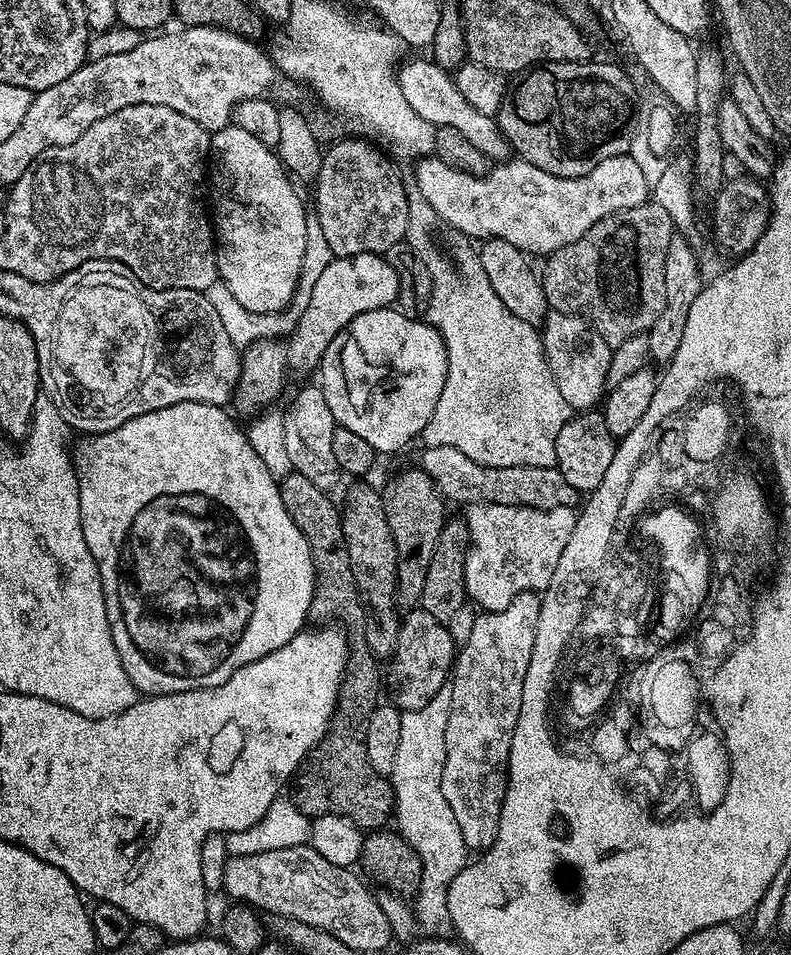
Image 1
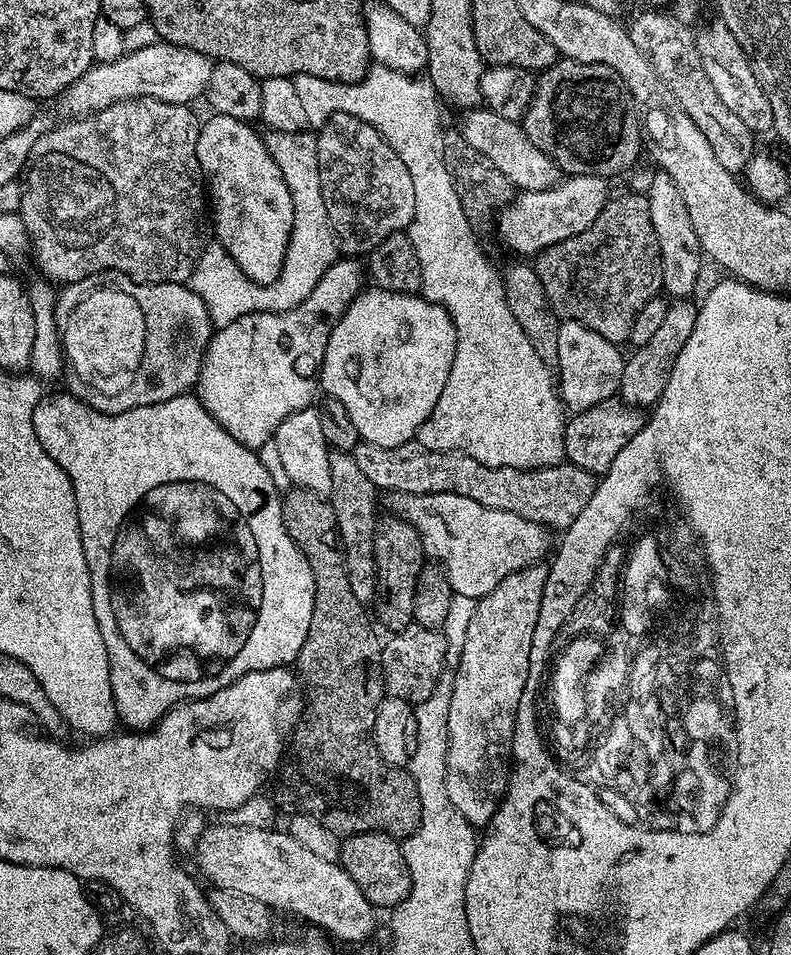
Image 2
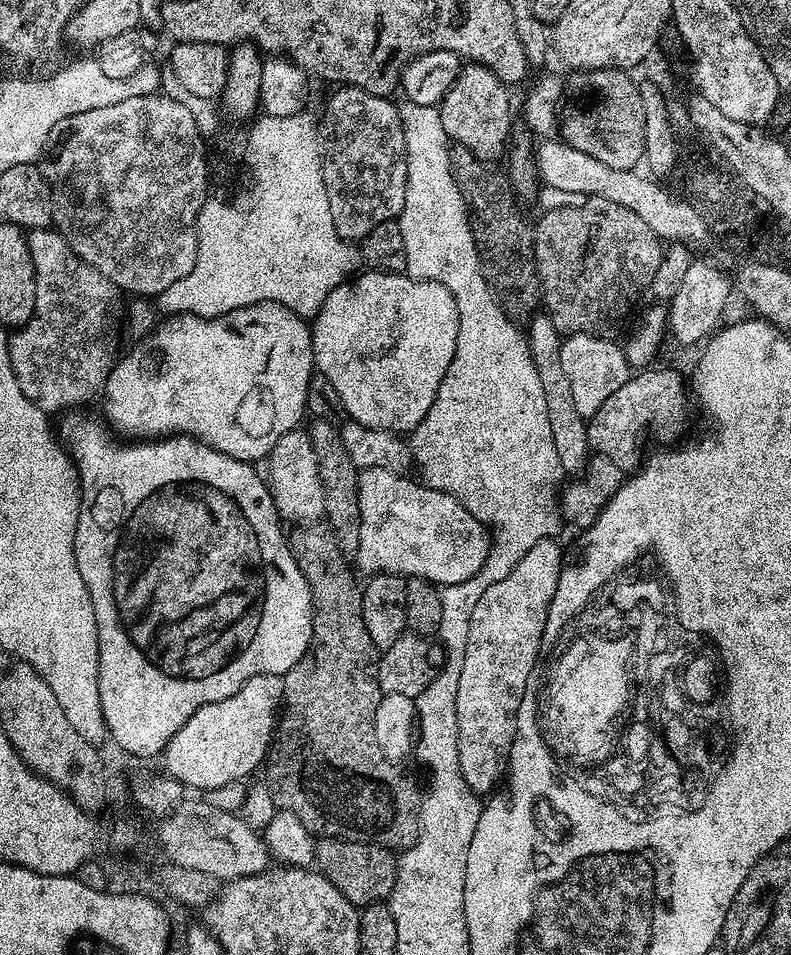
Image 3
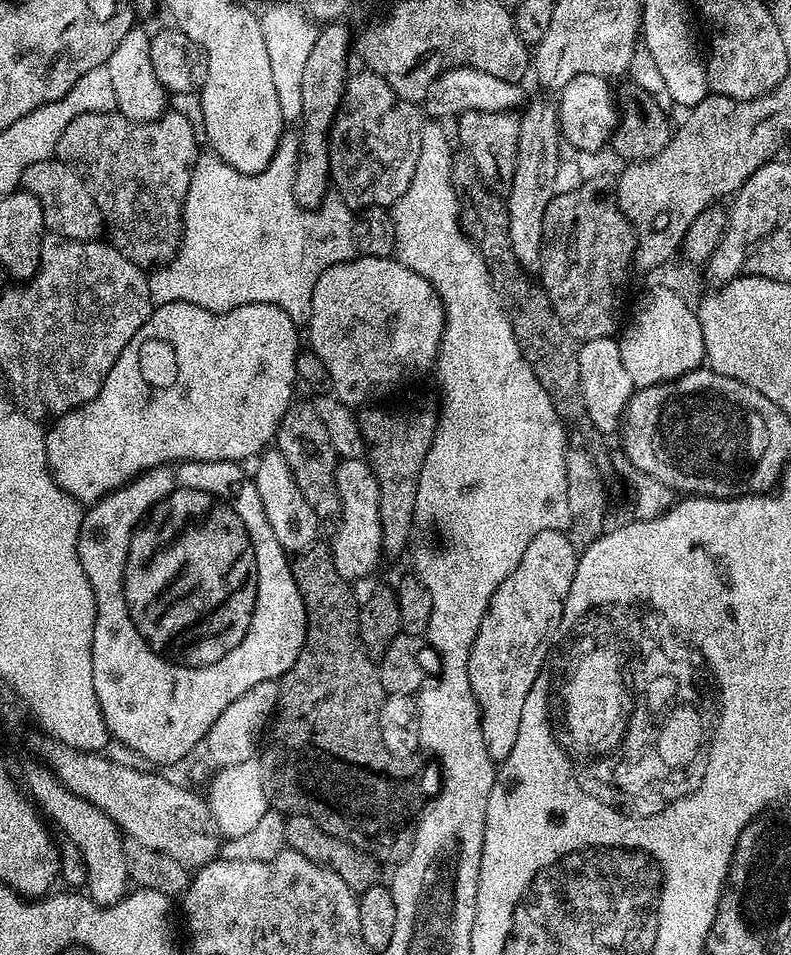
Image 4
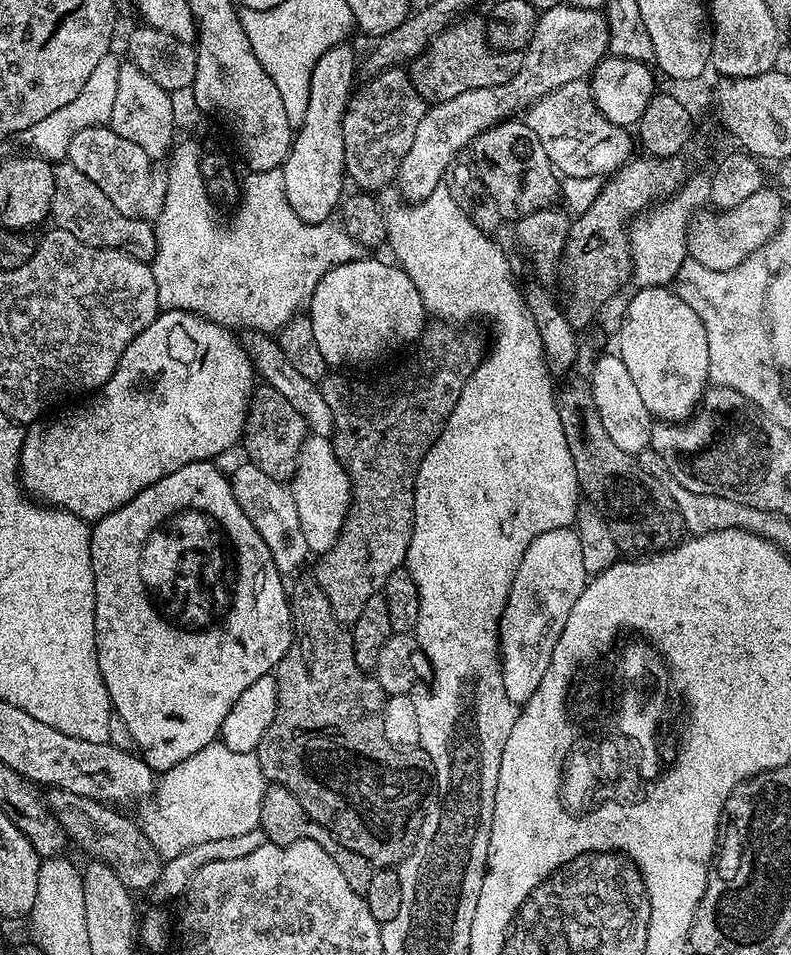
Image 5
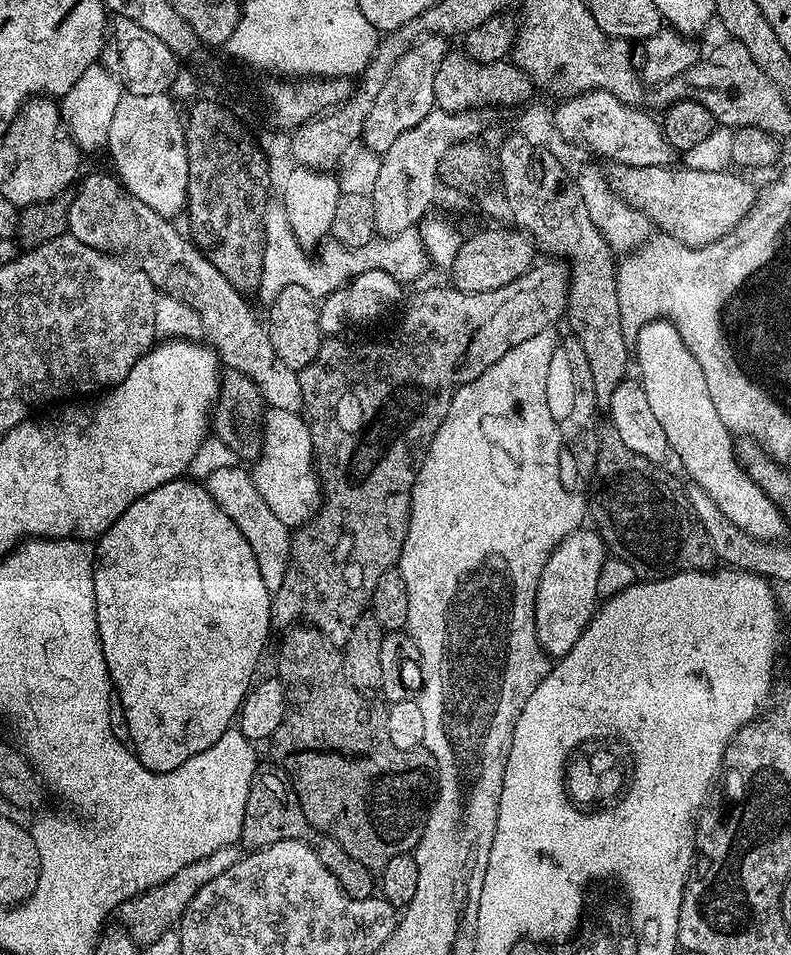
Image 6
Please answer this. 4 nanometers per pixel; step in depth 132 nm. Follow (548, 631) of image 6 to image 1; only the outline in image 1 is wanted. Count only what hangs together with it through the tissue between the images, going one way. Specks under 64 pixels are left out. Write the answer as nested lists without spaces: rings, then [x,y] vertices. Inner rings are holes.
[[[520,592],[506,606],[506,610],[497,612],[481,611],[474,622],[474,630],[470,630],[470,638],[459,645],[456,662],[452,669],[450,683],[450,722],[446,722],[446,766],[442,766],[442,794],[446,794],[446,802],[450,802],[450,810],[454,810],[454,818],[458,822],[458,830],[462,830],[462,842],[469,850],[483,850],[494,846],[498,838],[498,822],[504,805],[504,795],[508,789],[508,759],[510,758],[510,742],[514,738],[514,726],[518,722],[518,710],[522,706],[522,682],[526,682],[526,670],[530,670],[530,658],[534,654],[534,634],[538,630],[538,614],[541,597],[534,592]]]

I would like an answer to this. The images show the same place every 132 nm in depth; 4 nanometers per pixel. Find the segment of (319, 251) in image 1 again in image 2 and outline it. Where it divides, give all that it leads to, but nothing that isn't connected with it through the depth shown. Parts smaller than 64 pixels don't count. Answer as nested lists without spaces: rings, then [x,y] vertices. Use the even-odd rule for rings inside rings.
[[[311,131],[263,133],[264,144],[270,150],[282,178],[294,198],[294,226],[286,250],[286,258],[278,278],[270,284],[256,284],[230,258],[230,254],[218,242],[205,243],[200,261],[192,275],[190,286],[206,306],[213,325],[217,329],[230,326],[238,318],[255,312],[285,312],[310,298],[310,290],[318,286],[322,274],[338,258],[336,235],[326,214],[326,202],[322,198],[322,182],[318,170],[318,146]]]

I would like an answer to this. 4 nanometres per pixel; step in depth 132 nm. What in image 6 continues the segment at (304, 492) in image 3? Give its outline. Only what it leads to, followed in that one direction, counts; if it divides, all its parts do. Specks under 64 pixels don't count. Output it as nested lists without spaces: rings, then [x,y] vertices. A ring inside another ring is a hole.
[[[244,466],[214,470],[206,479],[206,487],[210,498],[226,510],[226,515],[242,535],[246,542],[250,542],[250,550],[254,550],[254,558],[258,558],[258,570],[262,570],[262,578],[266,582],[268,591],[275,594],[282,586],[282,578],[286,578],[286,570],[290,562],[292,549],[292,532],[284,525],[282,518],[262,502],[262,494],[254,486],[249,469]]]

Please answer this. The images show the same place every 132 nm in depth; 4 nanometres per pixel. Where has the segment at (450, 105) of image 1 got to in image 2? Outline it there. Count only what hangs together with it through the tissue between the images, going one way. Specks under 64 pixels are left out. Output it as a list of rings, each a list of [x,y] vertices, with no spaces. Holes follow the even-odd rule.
[[[477,106],[463,113],[464,121],[458,124],[458,130],[478,150],[478,154],[486,154],[506,178],[510,178],[513,189],[520,192],[546,190],[560,183],[562,173],[555,162],[548,157],[530,138],[526,138],[523,127],[510,118],[502,118],[502,114],[494,114],[489,108]]]

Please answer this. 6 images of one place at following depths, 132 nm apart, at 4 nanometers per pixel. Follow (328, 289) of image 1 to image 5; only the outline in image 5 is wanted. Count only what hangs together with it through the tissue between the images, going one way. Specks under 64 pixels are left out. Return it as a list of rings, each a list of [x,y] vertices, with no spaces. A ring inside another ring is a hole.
[[[161,311],[156,320],[150,322],[150,326],[146,326],[146,330],[142,330],[142,334],[138,334],[138,338],[134,338],[134,342],[130,342],[130,346],[126,346],[114,374],[110,374],[108,381],[99,388],[95,395],[83,402],[76,402],[68,406],[73,406],[73,408],[65,407],[63,409],[65,412],[61,416],[48,414],[27,425],[20,451],[20,486],[31,499],[45,506],[61,508],[89,522],[98,521],[106,514],[126,506],[126,502],[130,502],[142,490],[146,490],[146,486],[166,478],[166,474],[174,474],[174,470],[182,470],[182,466],[190,466],[190,462],[215,461],[220,452],[241,443],[244,424],[248,421],[248,405],[254,395],[254,385],[257,380],[252,359],[248,357],[248,352],[235,331],[225,328],[223,324],[204,320],[193,312]]]

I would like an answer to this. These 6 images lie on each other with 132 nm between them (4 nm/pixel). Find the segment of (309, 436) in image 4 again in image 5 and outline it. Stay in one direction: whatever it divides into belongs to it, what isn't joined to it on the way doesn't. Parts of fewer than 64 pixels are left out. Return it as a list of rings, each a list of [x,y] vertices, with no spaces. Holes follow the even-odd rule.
[[[261,383],[255,389],[254,395],[248,405],[248,421],[244,424],[242,443],[248,451],[251,463],[257,464],[270,478],[281,482],[292,479],[293,465],[300,457],[300,447],[308,439],[310,433],[302,414],[278,394],[278,390],[269,384]]]

